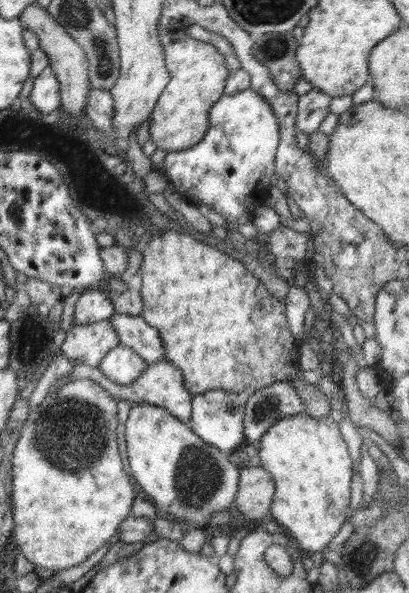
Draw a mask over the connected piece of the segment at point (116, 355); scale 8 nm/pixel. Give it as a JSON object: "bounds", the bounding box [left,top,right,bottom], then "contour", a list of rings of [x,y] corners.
{"bounds":[99,345,148,385],"contour":[[[118,345],[105,353],[99,368],[102,374],[121,385],[133,383],[148,365],[133,349]]]}

